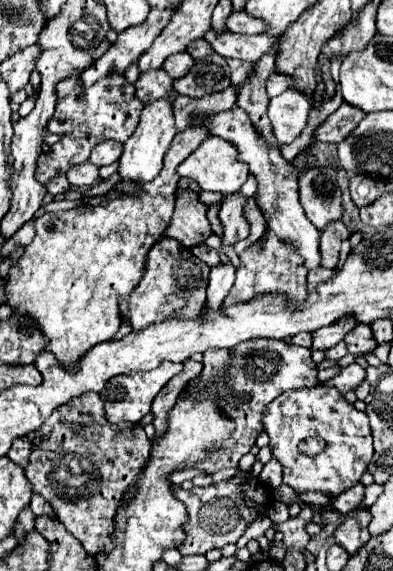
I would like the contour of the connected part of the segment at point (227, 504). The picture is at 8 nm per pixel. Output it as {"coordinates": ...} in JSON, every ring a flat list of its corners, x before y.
{"coordinates":[[250,471,240,473,238,477,234,477,230,481,212,483,212,485,200,487,200,489,194,487,190,491,184,491,182,487,174,485,172,495,178,501,182,501,188,511,188,521,184,523,186,539,178,547,178,551,182,555,204,555,210,549,222,549,226,543,236,543,244,535,246,527,258,517,258,511,252,511,244,505,242,493,246,493,252,499,258,499,260,505,264,505,264,501,270,501,270,489,266,489]]}

